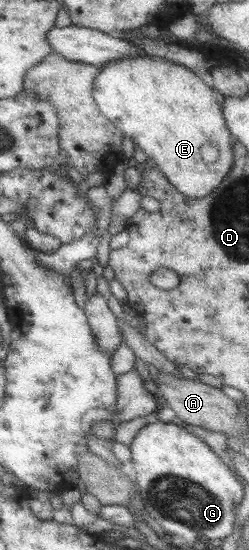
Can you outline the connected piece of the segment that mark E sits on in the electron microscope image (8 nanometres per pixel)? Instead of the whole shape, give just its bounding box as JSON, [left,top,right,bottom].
[91,55,233,198]

